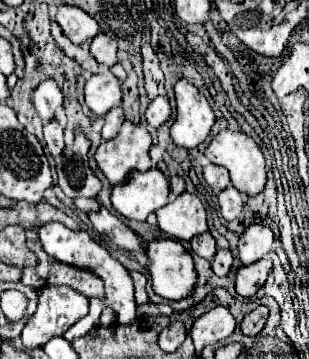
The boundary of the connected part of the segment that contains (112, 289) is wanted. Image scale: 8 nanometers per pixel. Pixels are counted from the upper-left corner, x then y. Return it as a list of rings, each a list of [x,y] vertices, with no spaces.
[[[46,223],[38,229],[38,237],[42,241],[42,247],[48,255],[52,255],[54,259],[62,261],[62,263],[70,263],[82,269],[90,269],[92,273],[100,275],[104,279],[105,298],[92,298],[89,303],[89,313],[85,318],[80,319],[63,335],[67,341],[71,342],[73,338],[78,338],[89,333],[93,328],[99,325],[99,319],[102,311],[106,307],[114,309],[118,315],[118,323],[120,325],[128,325],[136,319],[136,301],[134,301],[134,287],[132,287],[132,279],[128,275],[128,271],[110,257],[110,253],[100,247],[86,231],[70,231],[68,227],[64,227],[62,223]]]

